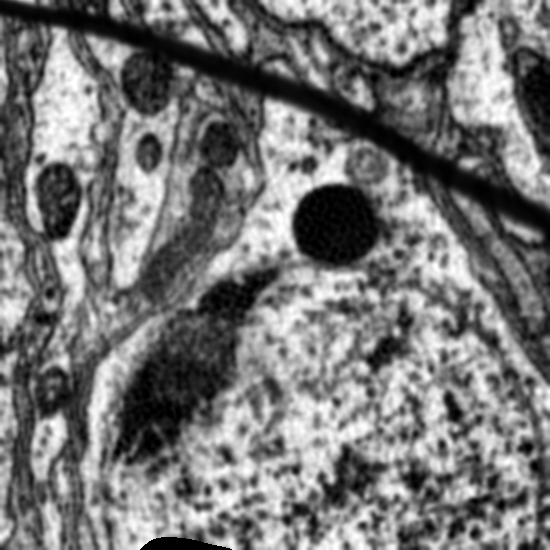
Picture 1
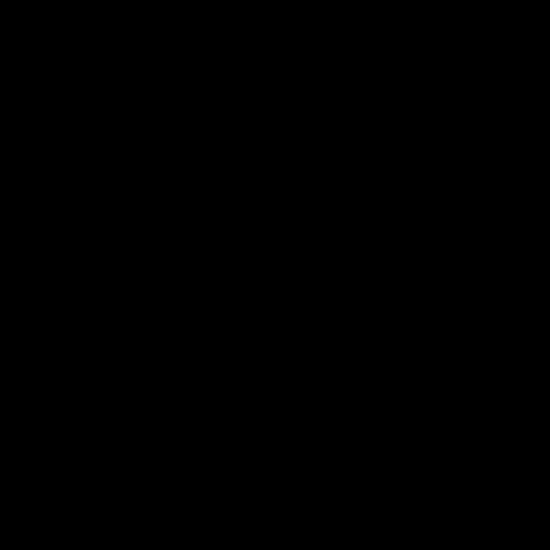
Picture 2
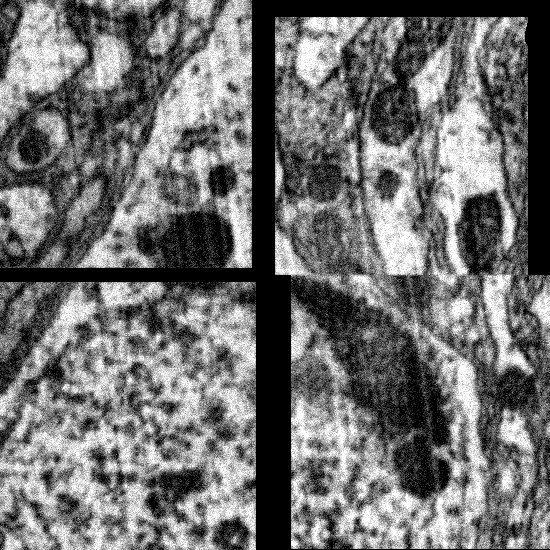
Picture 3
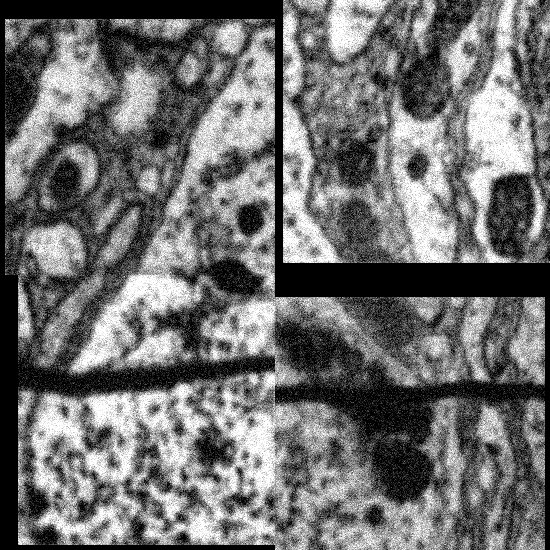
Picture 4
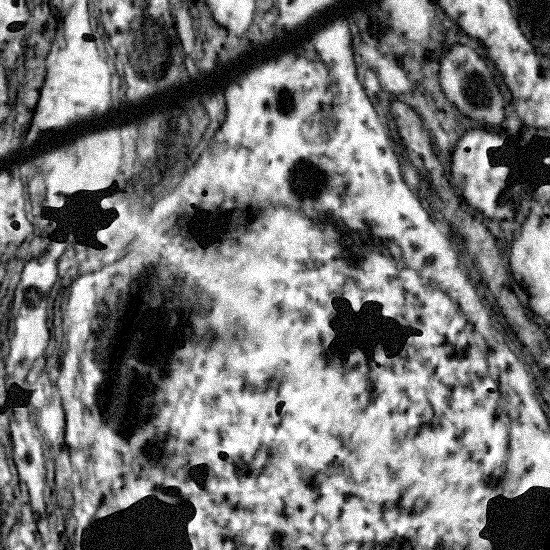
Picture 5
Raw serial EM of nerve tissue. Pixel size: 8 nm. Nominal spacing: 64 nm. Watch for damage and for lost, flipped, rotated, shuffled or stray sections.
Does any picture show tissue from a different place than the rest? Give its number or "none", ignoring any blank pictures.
none

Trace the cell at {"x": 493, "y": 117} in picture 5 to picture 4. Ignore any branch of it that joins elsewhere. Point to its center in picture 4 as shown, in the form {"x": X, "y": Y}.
{"x": 73, "y": 174}

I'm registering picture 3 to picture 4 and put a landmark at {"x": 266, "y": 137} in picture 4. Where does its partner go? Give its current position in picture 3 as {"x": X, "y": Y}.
{"x": 237, "y": 98}

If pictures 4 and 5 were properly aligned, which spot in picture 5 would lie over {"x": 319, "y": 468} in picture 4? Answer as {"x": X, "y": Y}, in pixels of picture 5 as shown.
{"x": 210, "y": 409}

